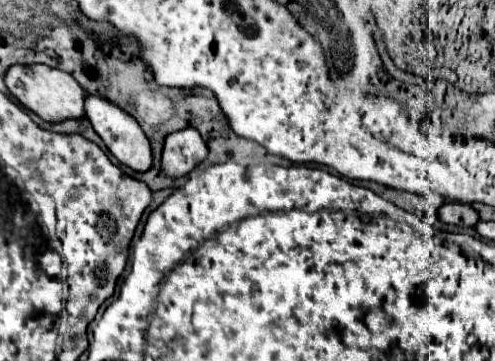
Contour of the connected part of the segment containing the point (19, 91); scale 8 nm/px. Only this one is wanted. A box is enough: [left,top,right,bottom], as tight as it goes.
[5,66,85,122]

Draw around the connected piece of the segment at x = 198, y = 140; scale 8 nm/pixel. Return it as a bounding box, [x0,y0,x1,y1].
[161,128,209,178]

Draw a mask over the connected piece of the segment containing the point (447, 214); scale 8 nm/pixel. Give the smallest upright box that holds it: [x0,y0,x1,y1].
[439,202,479,226]

